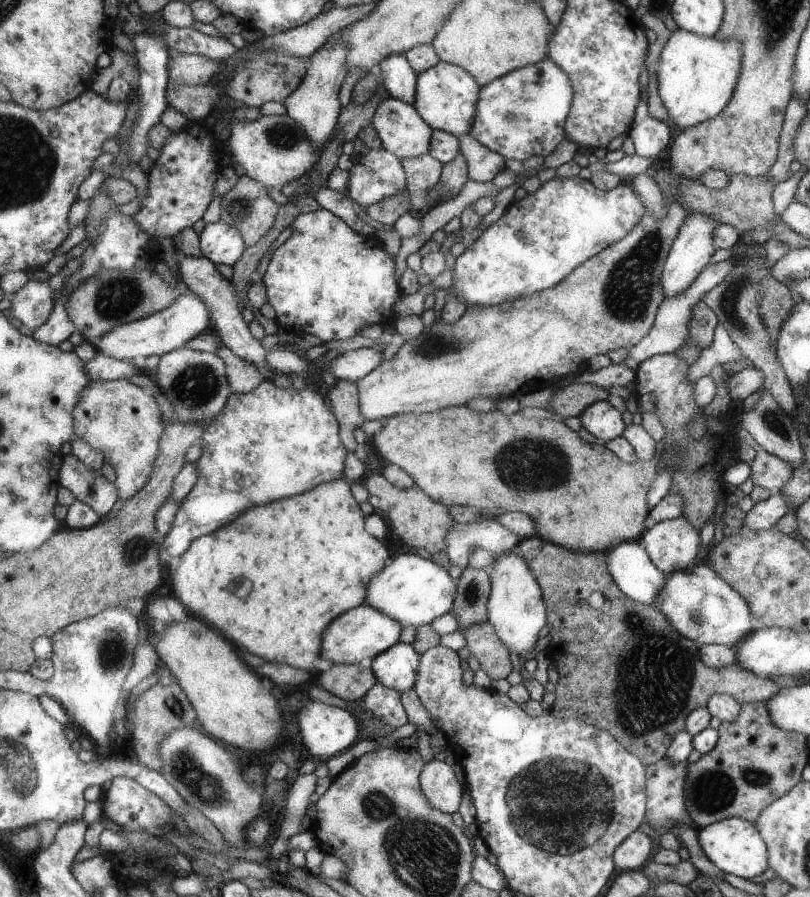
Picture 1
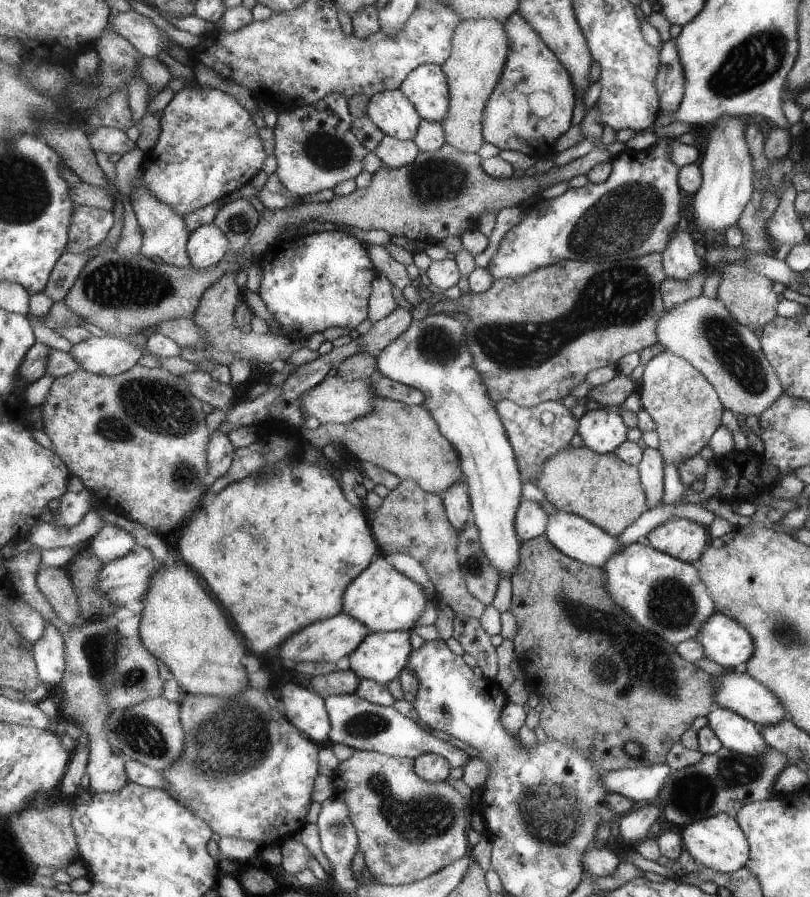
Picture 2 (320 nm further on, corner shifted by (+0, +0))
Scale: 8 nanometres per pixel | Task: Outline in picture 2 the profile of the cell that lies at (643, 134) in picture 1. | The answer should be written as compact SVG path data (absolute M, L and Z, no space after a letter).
M674 38L661 45L655 85L657 94L660 94L661 110L673 112L681 102L684 91L684 74Z

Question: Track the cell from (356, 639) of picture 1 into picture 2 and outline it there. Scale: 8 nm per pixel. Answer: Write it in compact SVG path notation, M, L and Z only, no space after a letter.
M341 612L335 616L315 621L312 625L295 633L293 638L289 638L289 642L285 642L281 646L280 656L287 668L291 668L301 661L335 663L339 658L348 657L353 651L356 651L361 642L372 632L364 622Z

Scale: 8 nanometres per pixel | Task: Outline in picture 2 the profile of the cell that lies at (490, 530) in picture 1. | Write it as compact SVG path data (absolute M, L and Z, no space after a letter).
M520 499L514 520L517 538L522 543L543 535L547 519L548 515L541 509L538 502Z

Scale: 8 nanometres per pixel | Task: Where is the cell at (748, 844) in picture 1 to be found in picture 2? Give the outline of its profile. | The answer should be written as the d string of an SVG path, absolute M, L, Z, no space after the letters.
M725 813L696 820L681 830L682 846L699 866L709 867L718 873L732 873L748 862L750 848L748 839L736 819Z

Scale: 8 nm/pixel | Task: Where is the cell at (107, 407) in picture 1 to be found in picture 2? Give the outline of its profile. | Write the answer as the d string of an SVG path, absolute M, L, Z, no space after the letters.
M135 365L127 372L118 375L98 375L79 369L77 372L57 377L49 391L47 400L40 406L43 427L42 429L53 439L52 450L55 451L70 468L73 475L77 475L84 482L87 489L94 496L106 504L111 511L125 515L129 520L141 523L157 534L173 532L187 516L191 516L203 504L206 494L205 476L209 474L208 444L213 431L208 427L208 414L203 412L203 401L192 393L190 382L181 375L175 376L161 367L147 368Z

